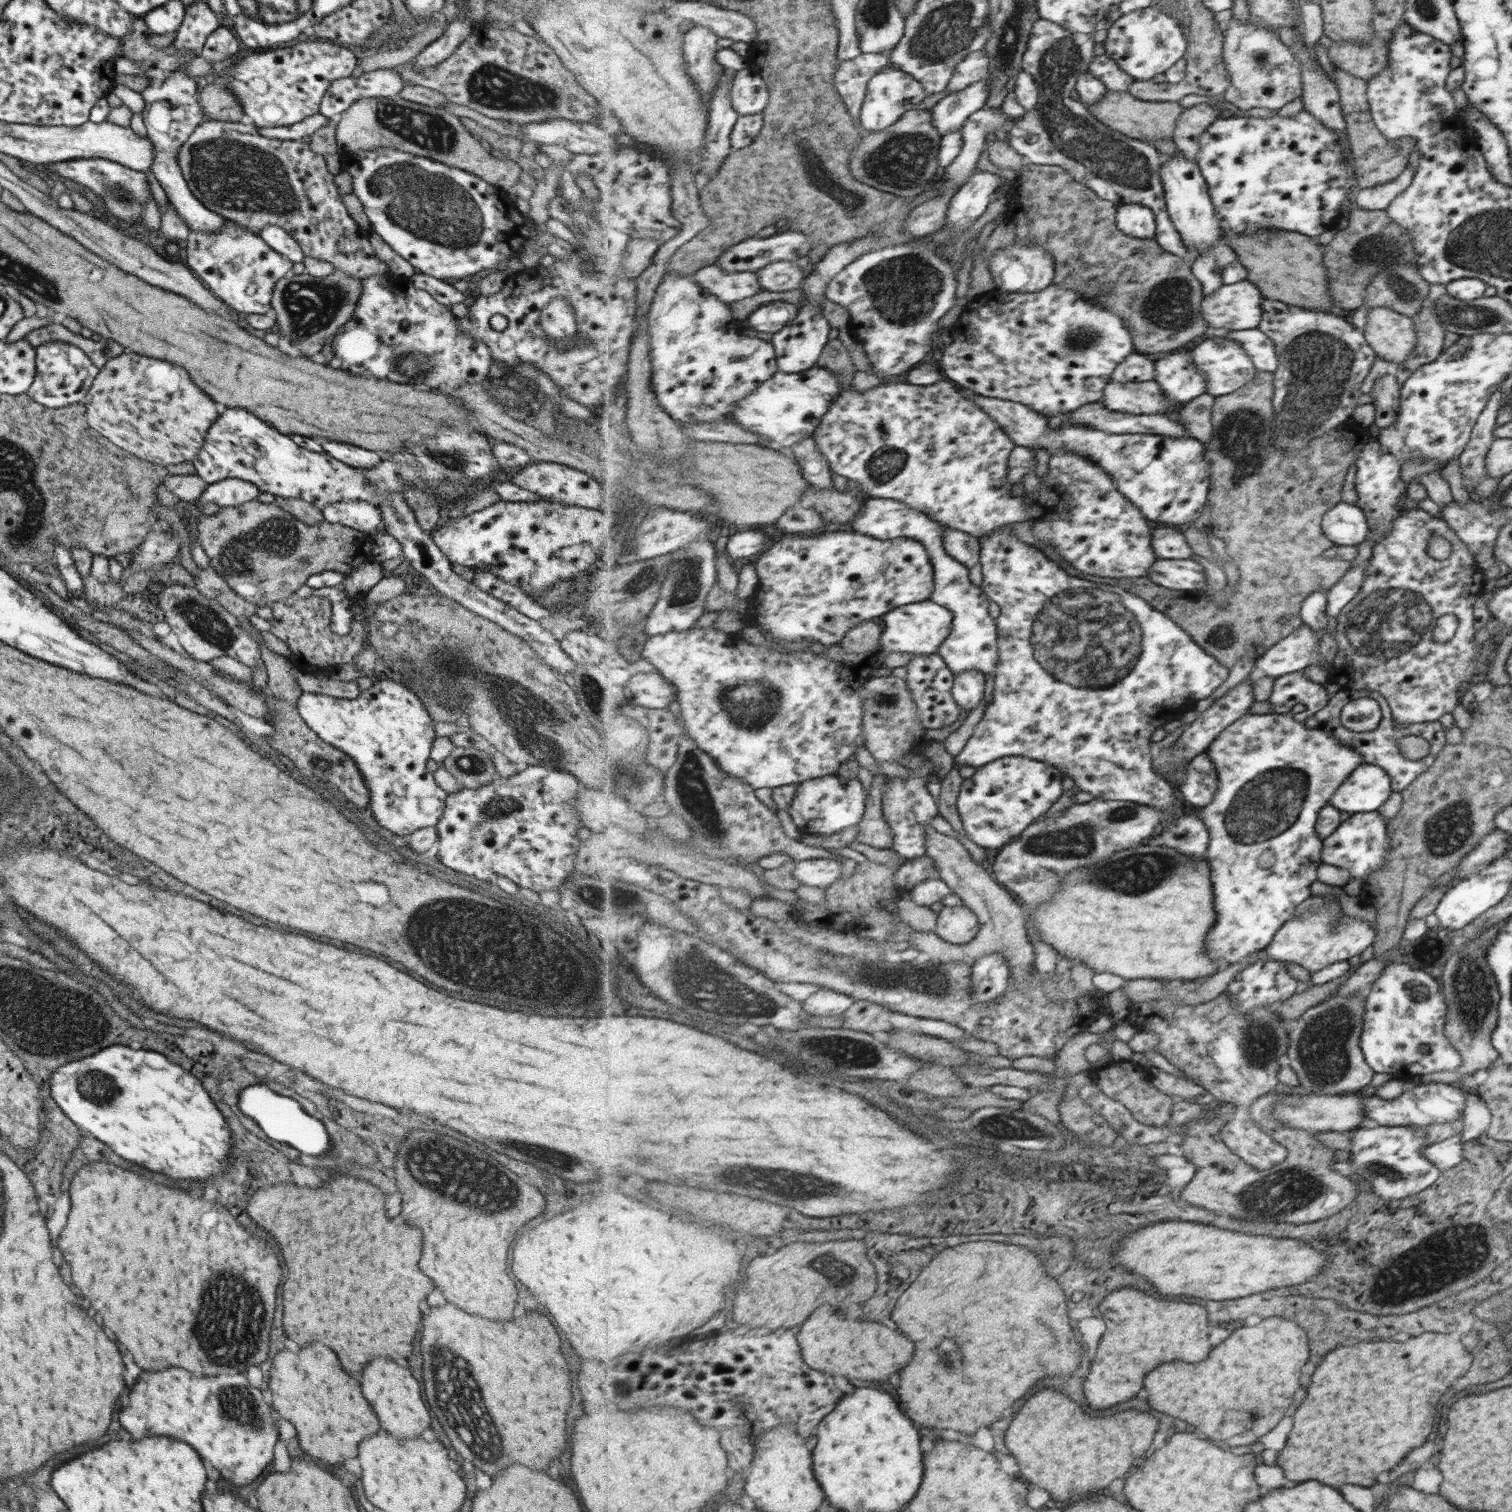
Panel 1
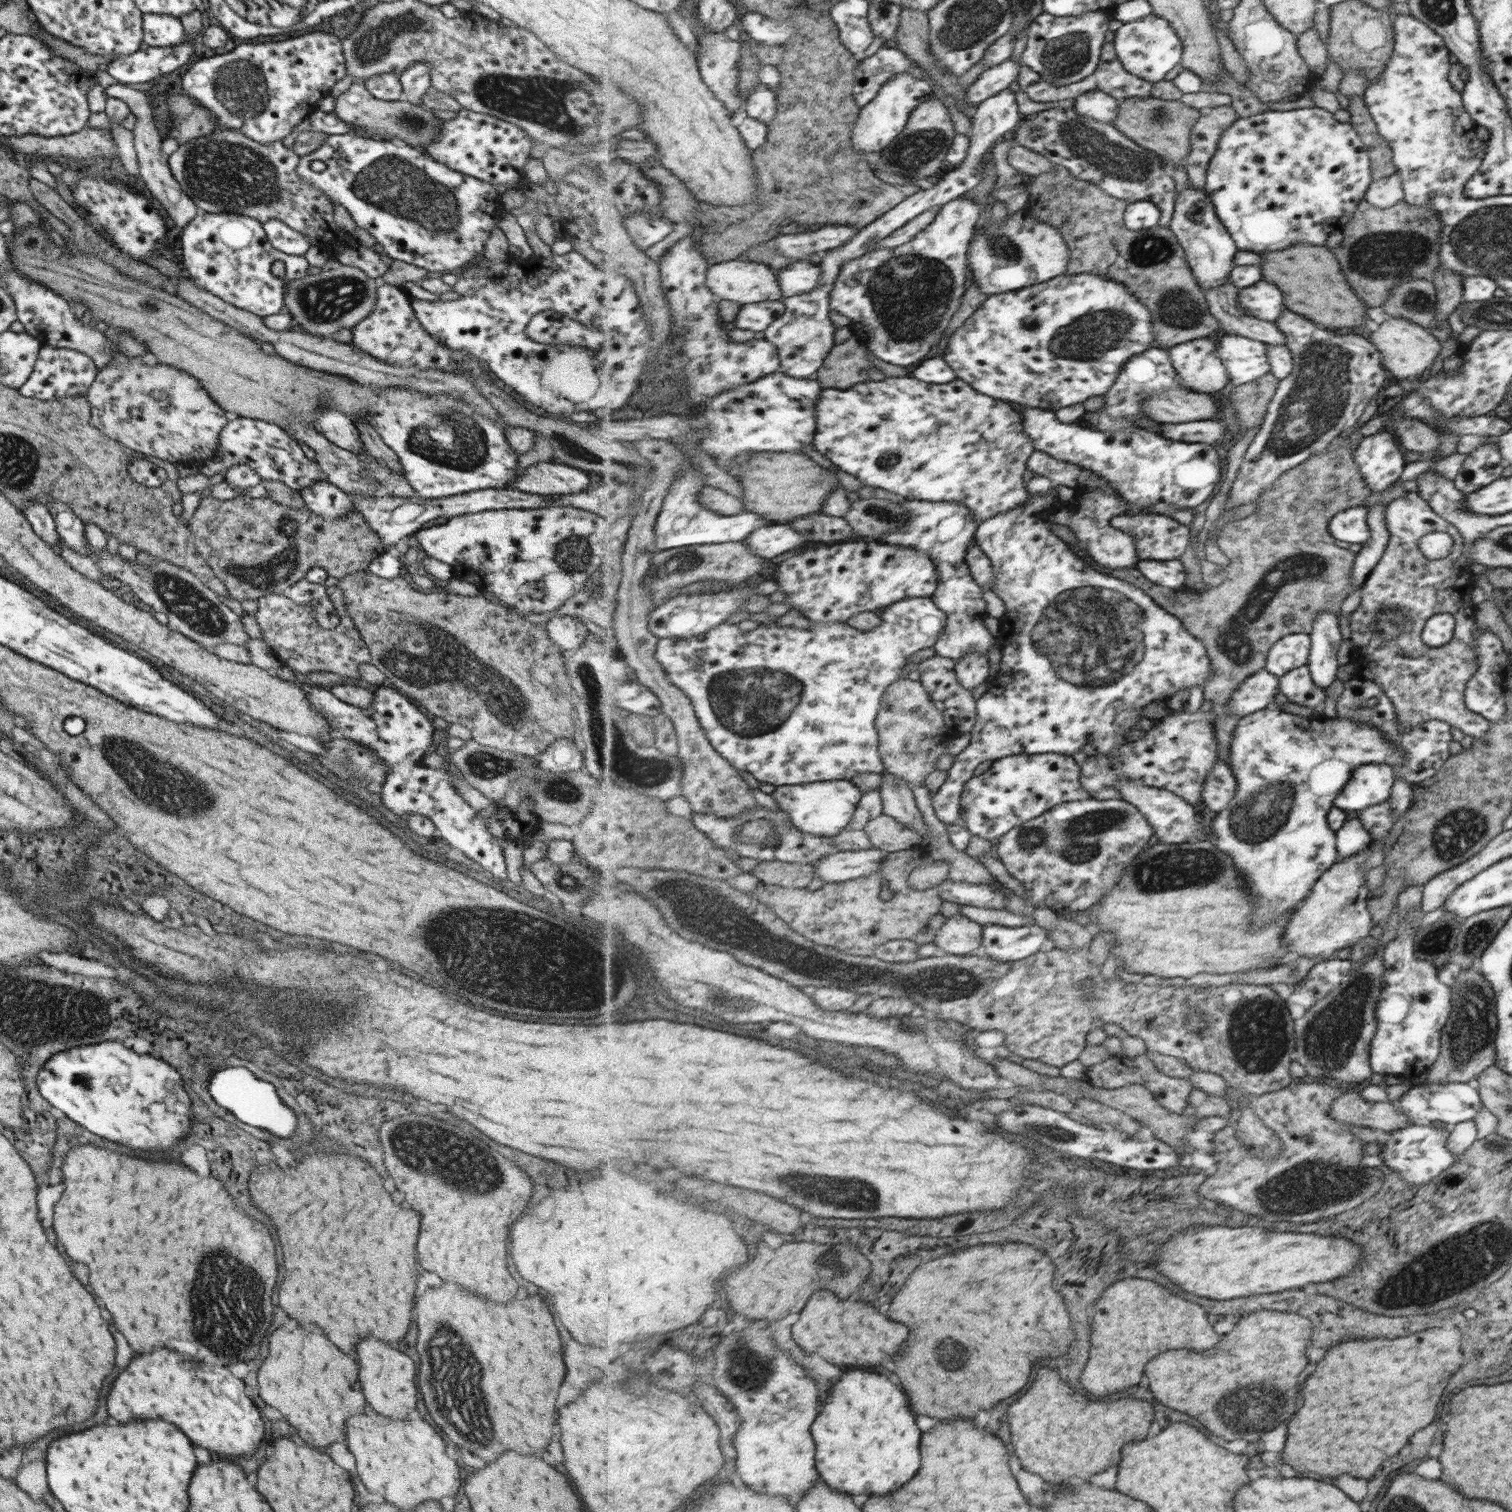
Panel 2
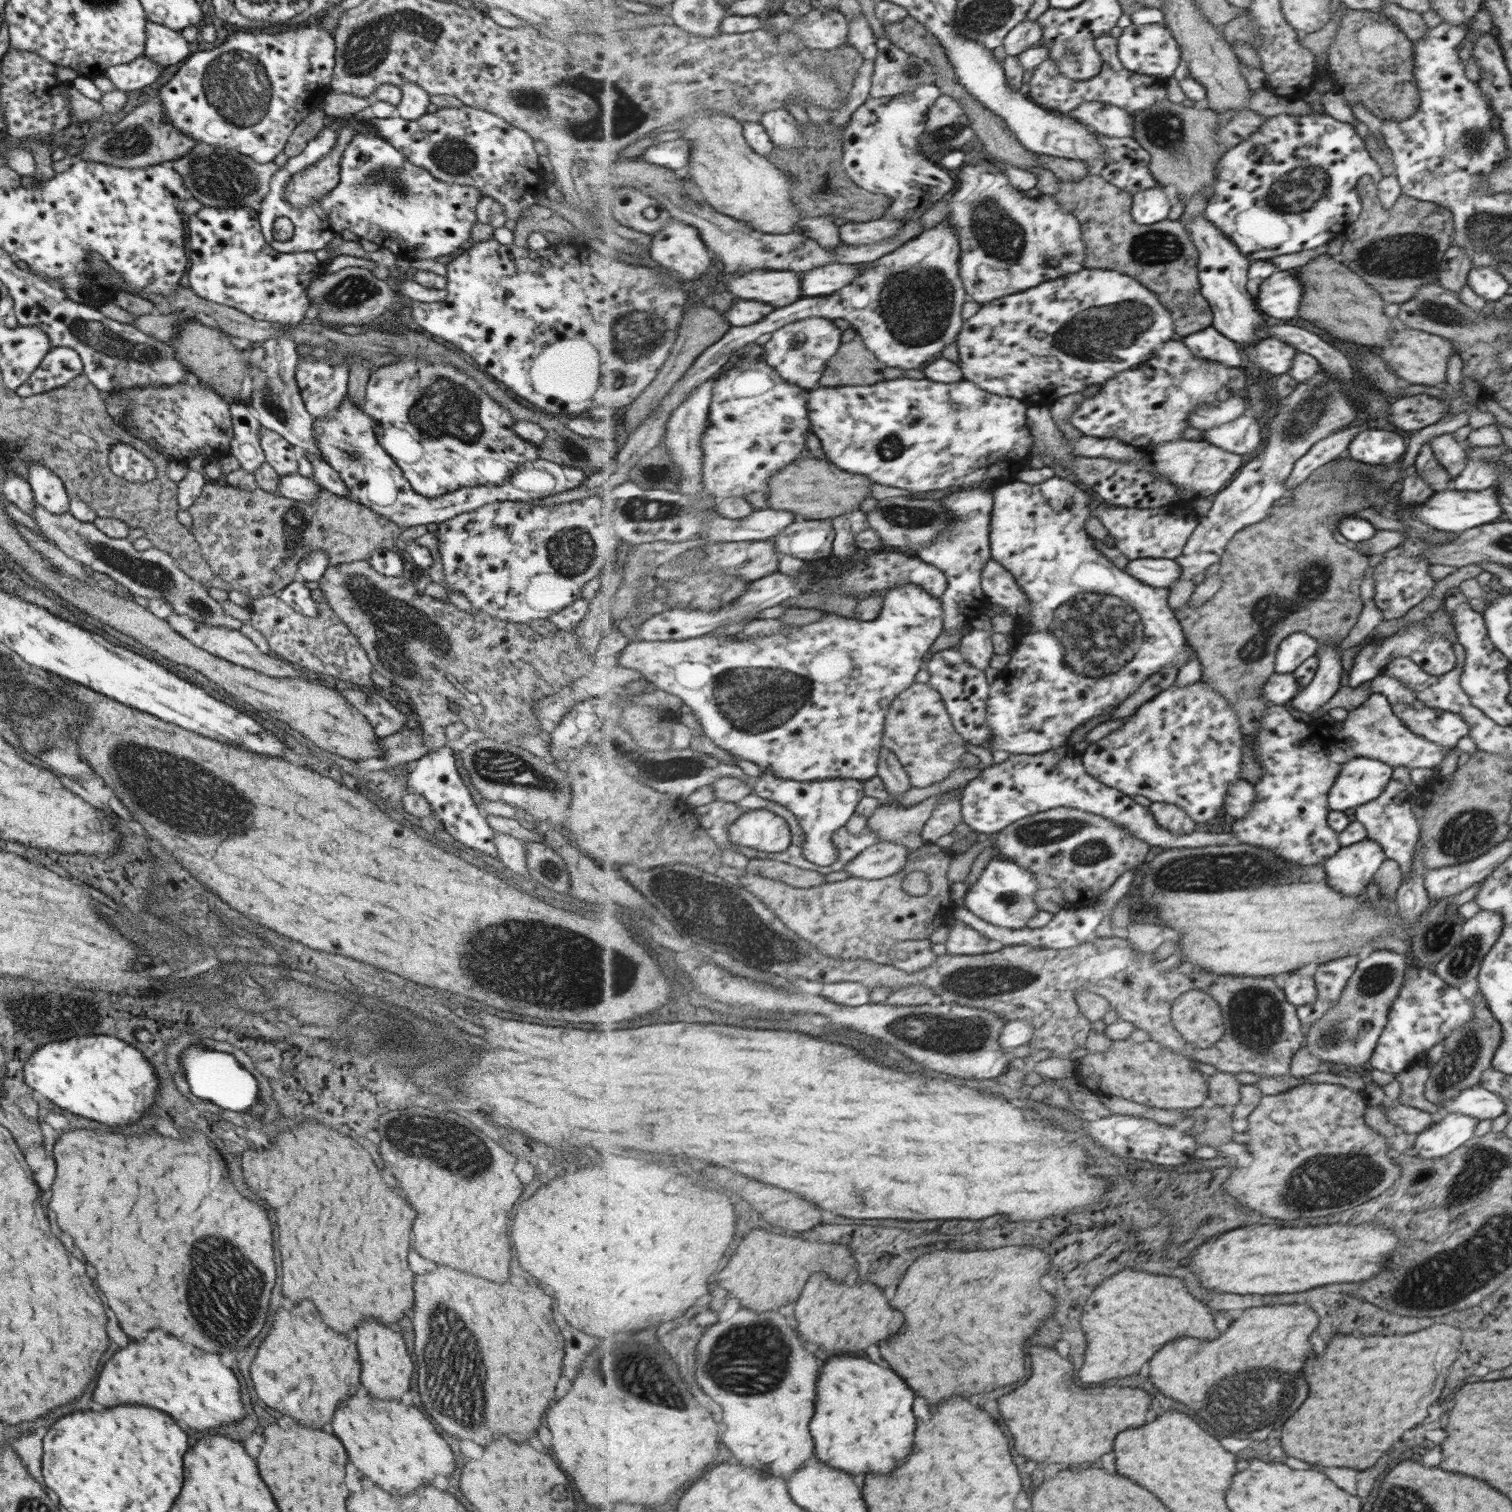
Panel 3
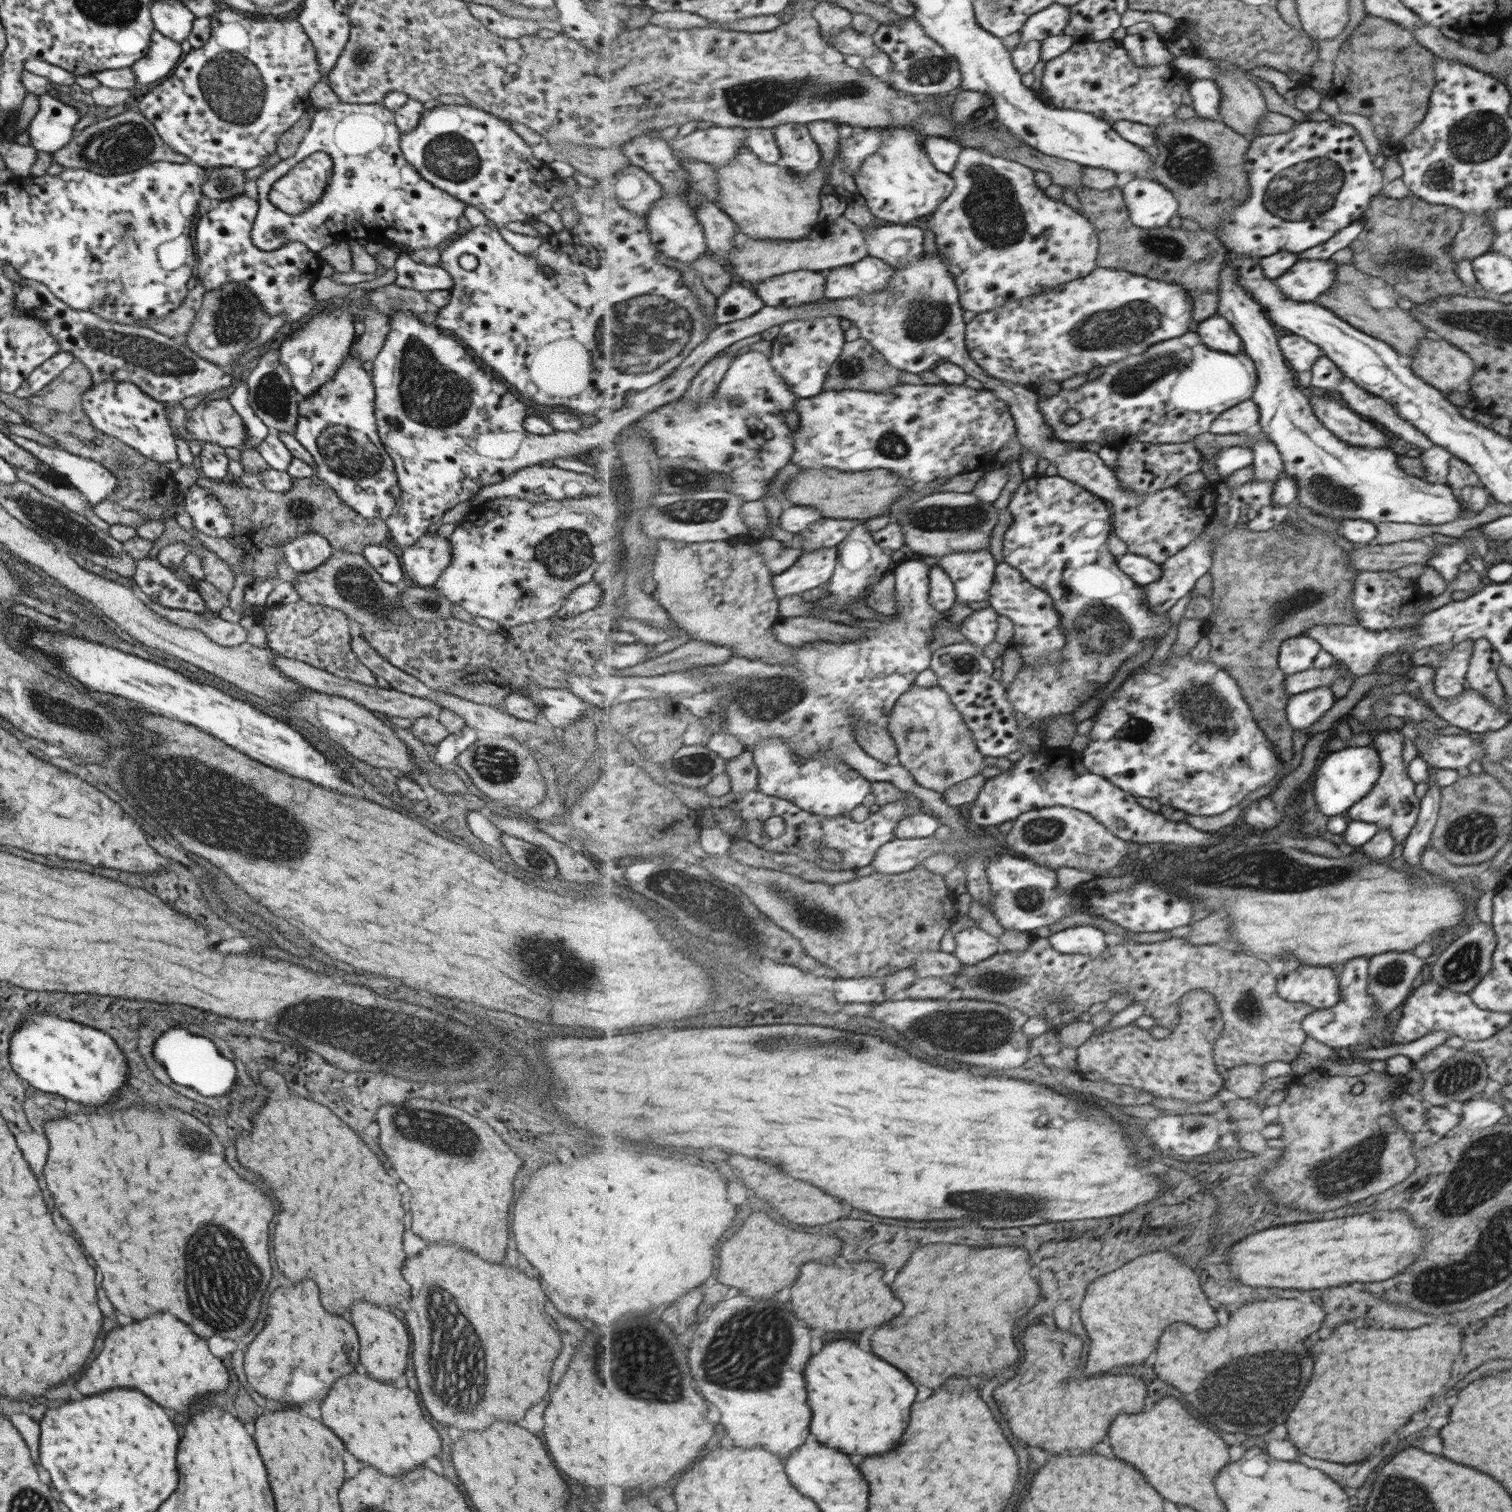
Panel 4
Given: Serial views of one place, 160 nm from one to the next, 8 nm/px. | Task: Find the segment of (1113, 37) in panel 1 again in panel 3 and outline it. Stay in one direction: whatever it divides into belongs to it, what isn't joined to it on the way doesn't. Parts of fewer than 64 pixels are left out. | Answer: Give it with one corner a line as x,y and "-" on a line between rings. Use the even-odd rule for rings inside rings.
1164,22
1143,24
1143,26
1131,24
1124,28
1118,37
1118,53
1127,70
1165,79
1175,74
1175,70
1179,68
1179,63
1183,59
1180,44

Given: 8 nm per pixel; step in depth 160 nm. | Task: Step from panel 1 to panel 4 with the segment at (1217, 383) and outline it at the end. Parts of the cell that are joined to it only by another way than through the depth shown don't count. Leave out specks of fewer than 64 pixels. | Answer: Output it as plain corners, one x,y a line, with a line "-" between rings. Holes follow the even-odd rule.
1293,333
1278,334
1277,343
1287,367
1296,370
1297,373
1311,369
1319,360
1319,356
1324,355
1321,347

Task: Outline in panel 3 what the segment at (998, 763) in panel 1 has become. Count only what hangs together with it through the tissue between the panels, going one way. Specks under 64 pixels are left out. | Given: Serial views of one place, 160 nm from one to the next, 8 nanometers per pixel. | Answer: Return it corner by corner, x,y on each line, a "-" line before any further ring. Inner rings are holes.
1072,746
1055,748
1041,754
1011,754
1007,760
990,767
983,767
983,774
971,780
962,792
962,815
964,822
985,838
994,832
1000,833
1022,818
1048,810
1073,807
1106,816
1116,822
1121,830
1154,848
1199,848
1199,846
1225,846
1234,843
1233,833
1195,832
1175,835
1155,820
1147,806
1141,806
1122,790
1111,788
1087,773
1083,753

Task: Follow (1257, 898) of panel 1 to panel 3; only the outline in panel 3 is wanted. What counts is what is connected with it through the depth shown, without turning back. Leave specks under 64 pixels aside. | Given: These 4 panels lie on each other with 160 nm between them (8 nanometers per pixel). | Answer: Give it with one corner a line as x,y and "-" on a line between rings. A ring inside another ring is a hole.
1378,693
1369,695
1359,708
1348,712
1347,718
1341,722
1341,728
1329,727
1318,722
1315,725
1297,724
1283,705
1271,706
1261,720
1261,728
1254,746
1256,760
1260,763
1263,773
1261,779
1253,784
1256,799
1246,817
1235,819
1227,830
1233,833
1239,843
1270,850
1282,860
1300,866
1319,865
1321,860
1329,860
1341,849
1338,833
1327,826
1326,814
1329,811
1328,793
1338,778
1343,763
1360,757
1386,763
1391,768
1403,766
1409,770
1432,769
1452,753
1456,756
1460,753
1455,747
1439,747
1407,730
1402,720
1391,711
1386,696

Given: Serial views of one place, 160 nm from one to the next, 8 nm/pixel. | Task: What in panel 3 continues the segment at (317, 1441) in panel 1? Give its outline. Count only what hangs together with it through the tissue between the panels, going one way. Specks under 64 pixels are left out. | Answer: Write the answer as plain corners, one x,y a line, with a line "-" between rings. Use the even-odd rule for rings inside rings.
303,1300
293,1310
277,1310
265,1340
257,1348
249,1374
259,1400
269,1408
291,1416
305,1428
321,1428
331,1420
337,1404
357,1392
359,1360
355,1344
329,1330
315,1306
-
293,1388
301,1396
299,1402

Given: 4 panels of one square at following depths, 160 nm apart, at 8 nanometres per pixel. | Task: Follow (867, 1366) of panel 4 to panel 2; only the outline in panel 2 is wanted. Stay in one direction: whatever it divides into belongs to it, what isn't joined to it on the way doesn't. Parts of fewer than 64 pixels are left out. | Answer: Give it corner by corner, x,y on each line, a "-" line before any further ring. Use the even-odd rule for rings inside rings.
849,1370
841,1382
831,1390
831,1398
827,1398
827,1406
822,1410
814,1425
812,1434
816,1442
816,1458
818,1471
826,1484
839,1492
847,1494
889,1494
905,1486
921,1468
921,1436
915,1416
909,1410
907,1396
887,1378
873,1372

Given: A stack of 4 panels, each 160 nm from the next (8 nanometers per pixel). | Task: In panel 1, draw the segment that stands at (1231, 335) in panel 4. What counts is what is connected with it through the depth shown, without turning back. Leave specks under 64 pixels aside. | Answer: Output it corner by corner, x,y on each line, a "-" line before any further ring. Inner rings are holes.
1181,352
1173,356
1158,358
1156,377
1154,378
1164,393
1171,400
1180,404
1189,404
1197,396
1207,393
1208,382
1204,374
1200,372
1191,352

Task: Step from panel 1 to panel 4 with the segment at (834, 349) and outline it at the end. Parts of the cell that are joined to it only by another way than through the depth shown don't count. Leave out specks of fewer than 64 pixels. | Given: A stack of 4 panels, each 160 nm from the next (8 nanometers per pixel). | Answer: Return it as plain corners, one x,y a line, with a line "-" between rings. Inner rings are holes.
860,337
854,341
847,342
843,349
842,357
835,362
831,368
829,376
824,382
824,390
877,390
877,392
885,392
885,390
893,390
893,386
902,384
899,381
901,373
899,369
887,363
883,354
866,339

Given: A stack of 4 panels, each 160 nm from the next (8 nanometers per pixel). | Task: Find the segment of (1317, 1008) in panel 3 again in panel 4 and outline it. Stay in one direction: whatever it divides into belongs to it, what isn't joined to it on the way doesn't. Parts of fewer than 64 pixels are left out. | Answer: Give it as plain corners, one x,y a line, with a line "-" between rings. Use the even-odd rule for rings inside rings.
1367,957
1350,958
1344,963
1331,965
1339,974
1341,999
1333,1006
1315,1009
1302,1018
1302,1029
1306,1031
1307,1037
1334,1049
1366,1042
1375,1034
1381,1034
1381,1030
1387,1024
1387,1014
1380,1014
1370,994
1367,994
1367,965

